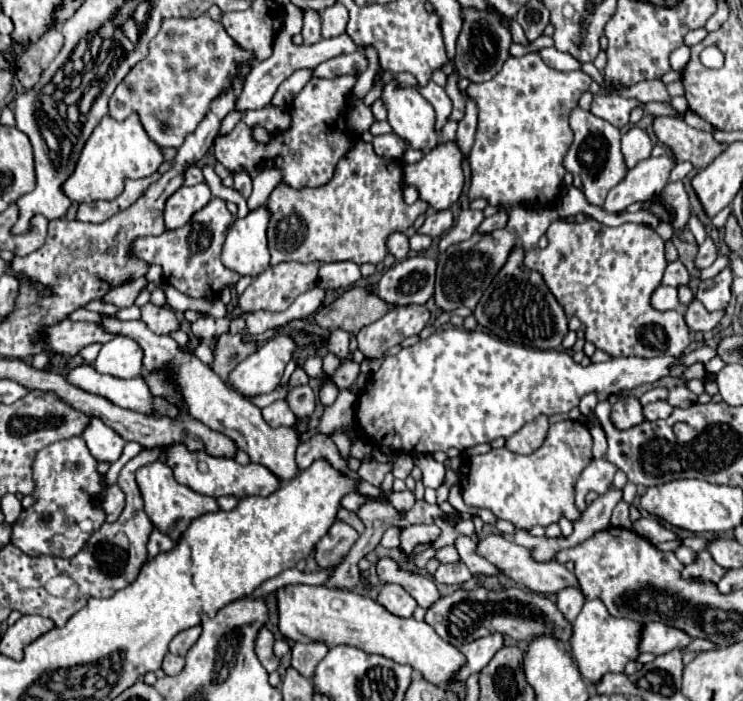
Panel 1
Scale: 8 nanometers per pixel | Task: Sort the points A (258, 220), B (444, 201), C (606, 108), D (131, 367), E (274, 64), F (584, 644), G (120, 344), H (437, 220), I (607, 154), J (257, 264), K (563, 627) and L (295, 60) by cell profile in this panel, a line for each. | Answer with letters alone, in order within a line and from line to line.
A J
B
C
D G
E L
F
H
I
K

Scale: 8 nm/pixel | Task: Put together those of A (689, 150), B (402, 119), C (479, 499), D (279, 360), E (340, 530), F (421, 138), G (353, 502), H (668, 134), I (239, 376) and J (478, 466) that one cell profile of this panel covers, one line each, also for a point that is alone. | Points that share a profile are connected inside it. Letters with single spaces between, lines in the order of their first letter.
A H
B F
C J
D I
E
G

